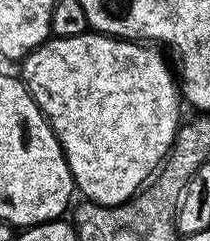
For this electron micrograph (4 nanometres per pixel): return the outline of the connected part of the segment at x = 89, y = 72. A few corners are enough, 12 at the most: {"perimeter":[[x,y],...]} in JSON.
{"perimeter":[[51,37],[21,60],[91,203],[133,199],[183,118],[142,41]]}

